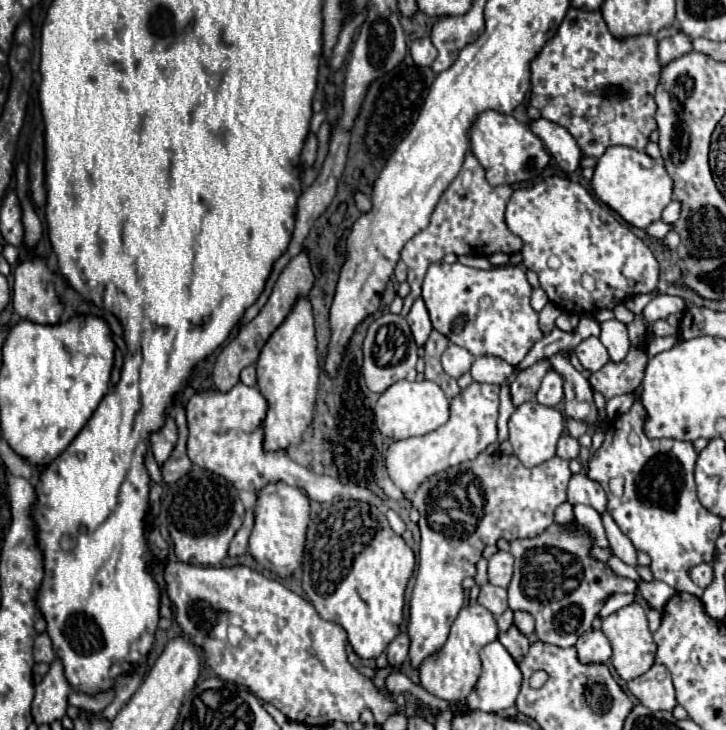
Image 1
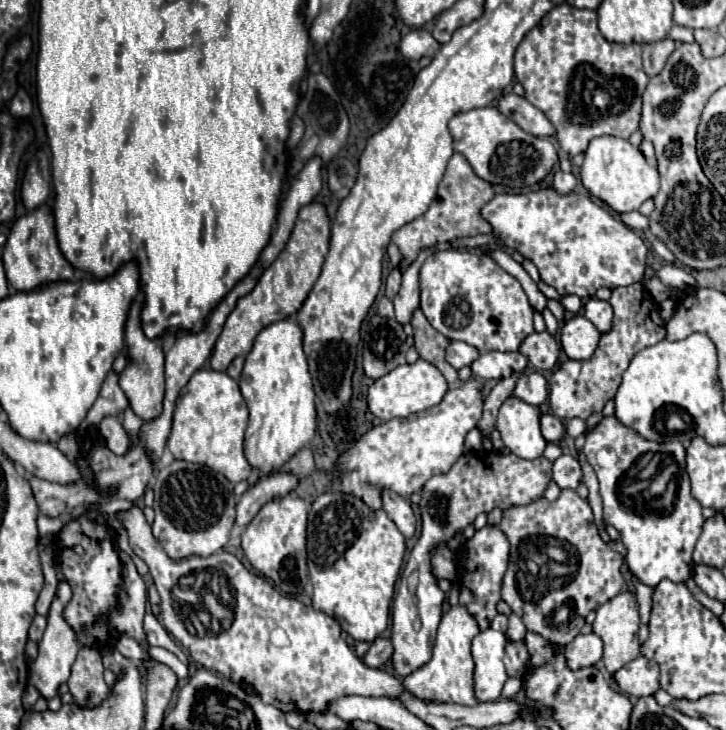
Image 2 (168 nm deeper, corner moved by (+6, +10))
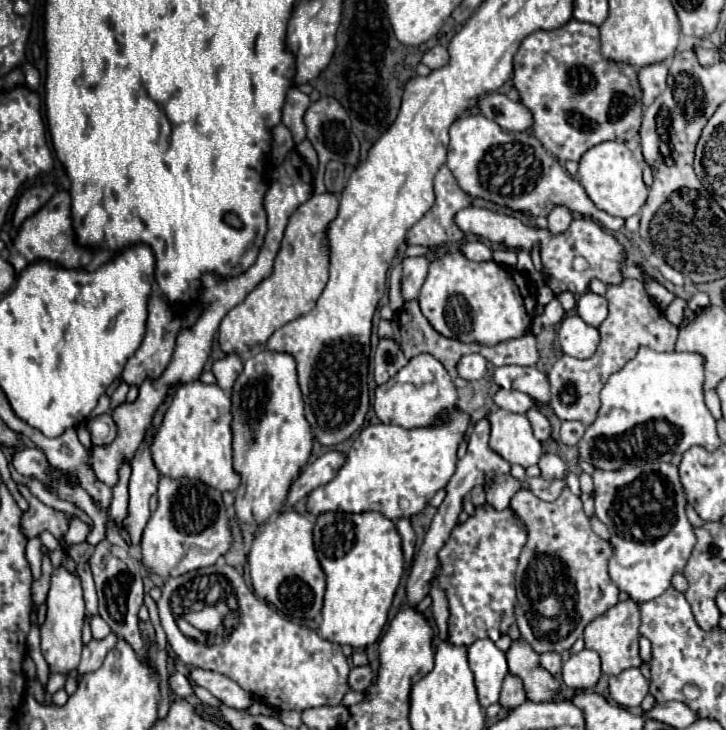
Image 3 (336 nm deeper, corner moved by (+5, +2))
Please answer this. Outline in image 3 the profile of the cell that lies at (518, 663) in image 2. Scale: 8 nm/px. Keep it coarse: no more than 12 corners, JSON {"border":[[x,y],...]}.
{"border":[[508,674],[500,694],[500,706],[514,710],[526,702],[522,680]]}

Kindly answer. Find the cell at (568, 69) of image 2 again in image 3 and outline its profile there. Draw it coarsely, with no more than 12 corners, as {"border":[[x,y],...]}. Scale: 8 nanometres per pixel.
{"border":[[594,24],[530,34],[514,88],[560,162],[640,130],[638,70]]}

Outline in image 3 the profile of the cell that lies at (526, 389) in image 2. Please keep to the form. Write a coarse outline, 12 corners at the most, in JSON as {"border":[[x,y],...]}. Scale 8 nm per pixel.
{"border":[[518,390],[494,394],[494,404],[520,414],[534,406],[530,396]]}

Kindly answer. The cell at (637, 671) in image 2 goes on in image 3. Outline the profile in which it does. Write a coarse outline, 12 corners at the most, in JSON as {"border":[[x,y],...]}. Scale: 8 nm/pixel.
{"border":[[638,668],[610,676],[608,690],[616,704],[640,706],[648,682]]}

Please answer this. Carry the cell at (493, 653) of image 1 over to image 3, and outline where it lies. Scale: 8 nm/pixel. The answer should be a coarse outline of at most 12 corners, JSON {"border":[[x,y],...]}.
{"border":[[488,638],[468,646],[478,700],[496,704],[506,656]]}

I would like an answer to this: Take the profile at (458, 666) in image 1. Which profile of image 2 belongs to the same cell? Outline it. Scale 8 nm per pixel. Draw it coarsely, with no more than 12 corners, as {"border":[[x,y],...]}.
{"border":[[463,604],[439,624],[433,658],[405,676],[423,700],[477,704],[471,640]]}

